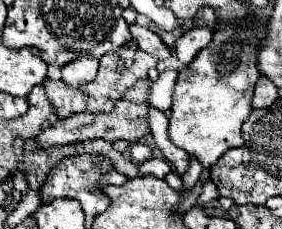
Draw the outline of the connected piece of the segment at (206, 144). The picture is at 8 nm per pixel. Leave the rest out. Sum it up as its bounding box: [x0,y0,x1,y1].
[168,19,260,169]

